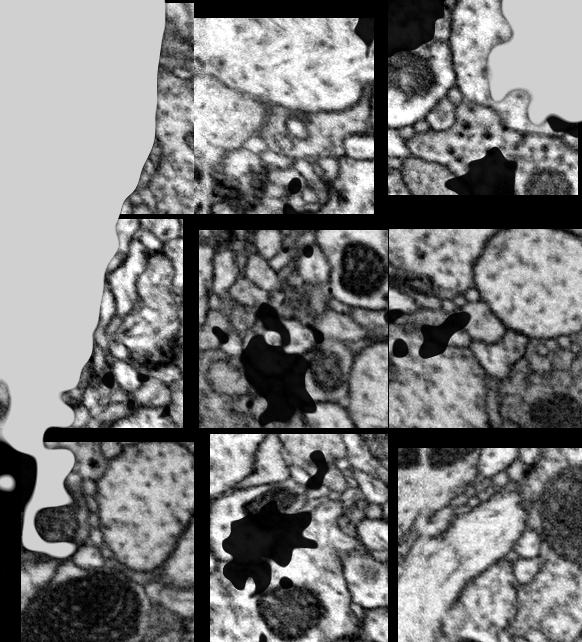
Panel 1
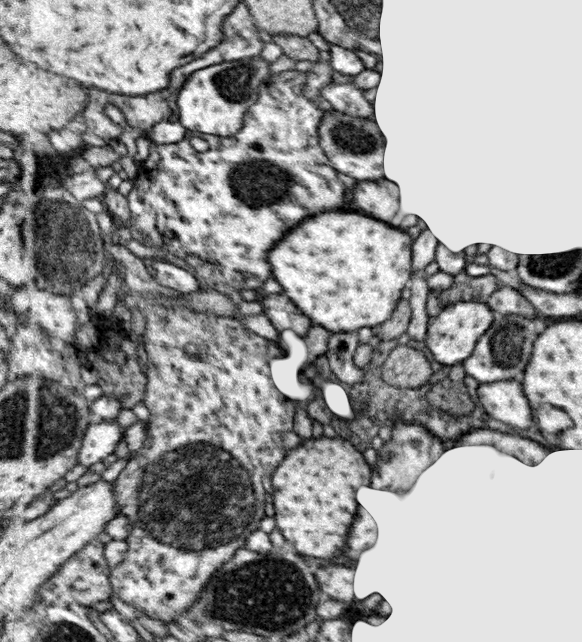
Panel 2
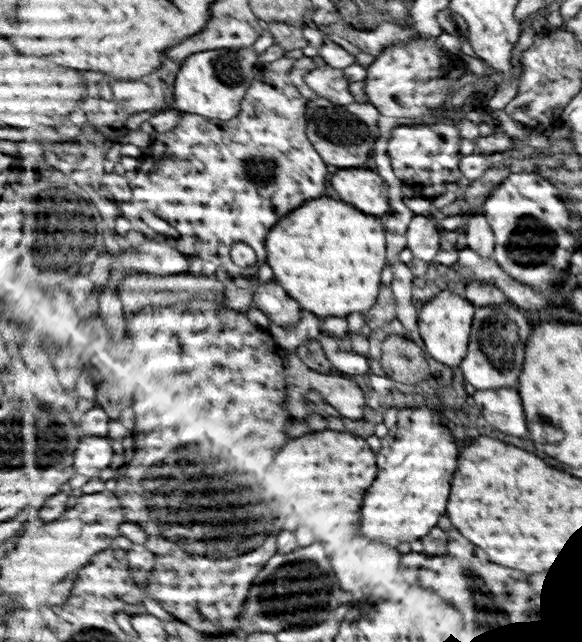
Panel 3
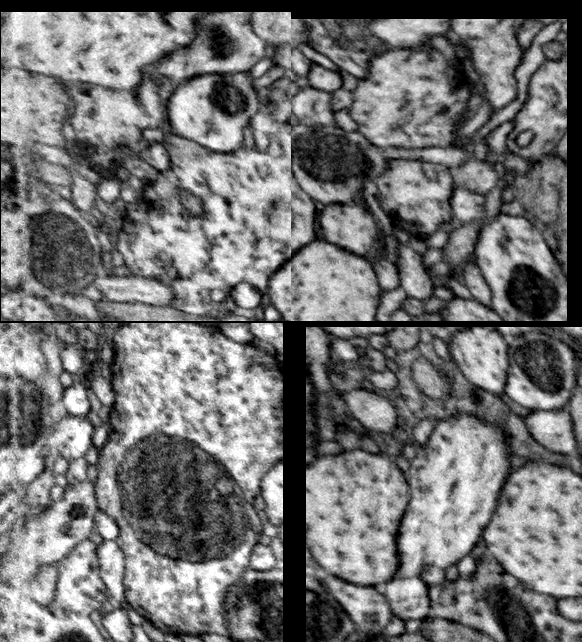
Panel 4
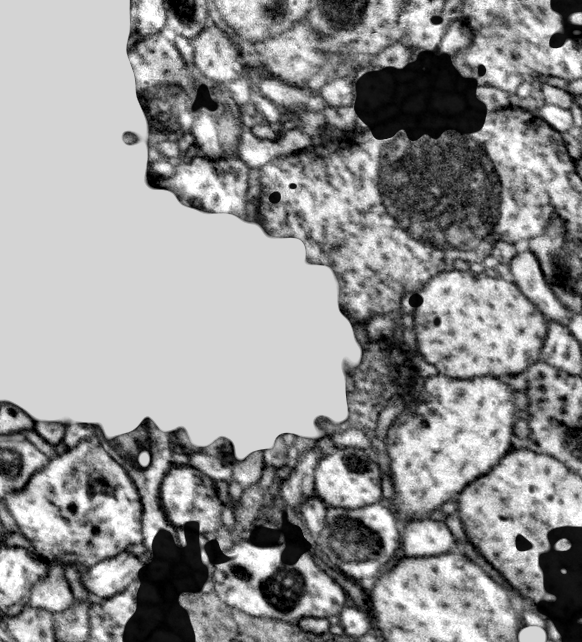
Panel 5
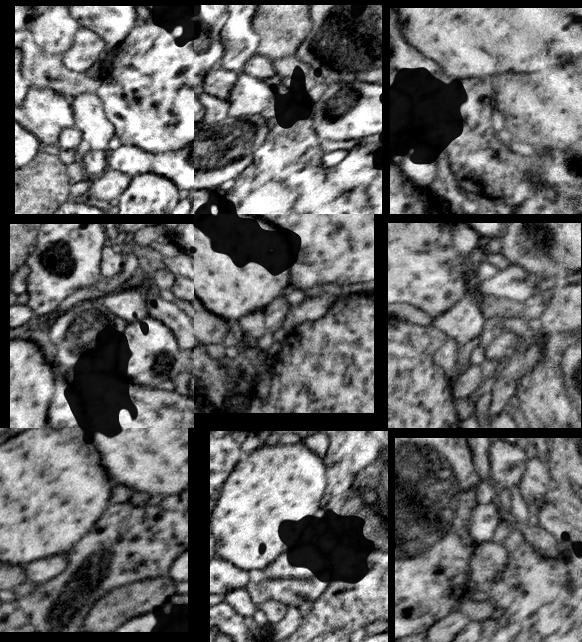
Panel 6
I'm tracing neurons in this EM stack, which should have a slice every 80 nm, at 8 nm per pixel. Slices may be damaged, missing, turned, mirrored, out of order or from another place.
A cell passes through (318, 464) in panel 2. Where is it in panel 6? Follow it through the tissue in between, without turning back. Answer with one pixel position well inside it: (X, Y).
(264, 505)

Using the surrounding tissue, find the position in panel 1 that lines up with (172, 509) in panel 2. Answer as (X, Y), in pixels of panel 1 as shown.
(570, 529)

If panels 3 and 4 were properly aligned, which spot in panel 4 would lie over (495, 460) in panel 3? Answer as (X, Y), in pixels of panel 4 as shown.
(539, 480)

